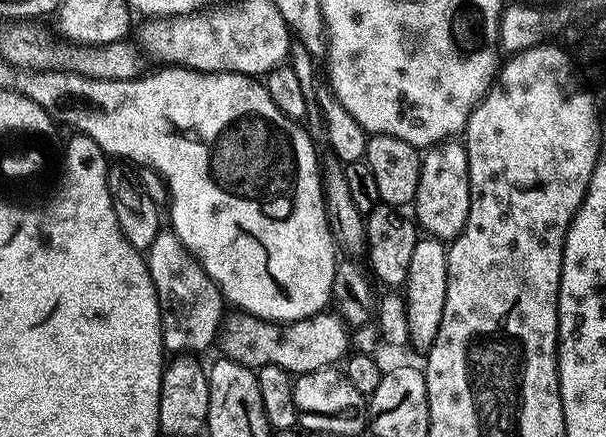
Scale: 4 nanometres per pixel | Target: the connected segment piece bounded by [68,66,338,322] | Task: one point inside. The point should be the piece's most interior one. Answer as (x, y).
(247, 197)

